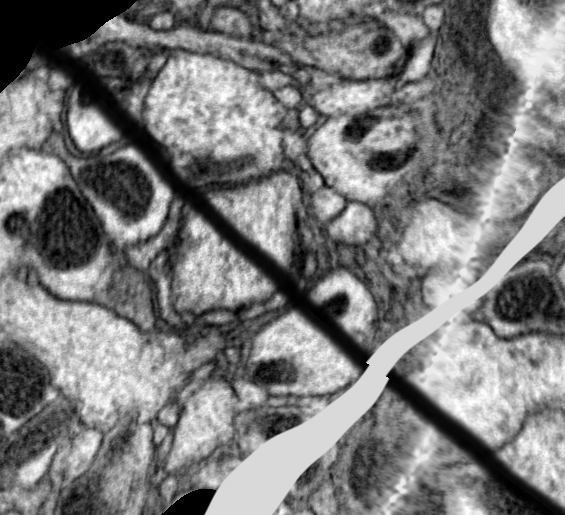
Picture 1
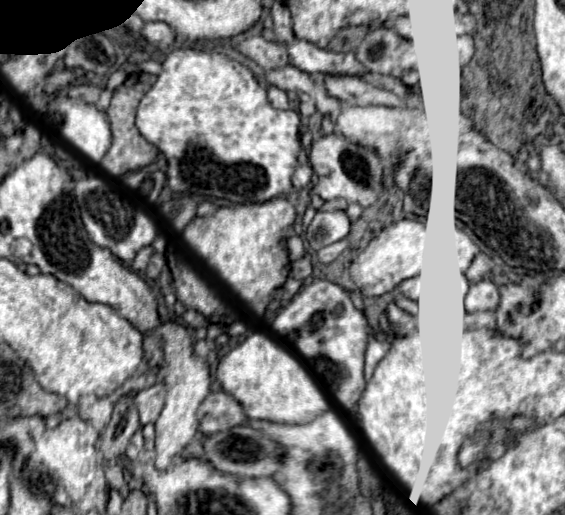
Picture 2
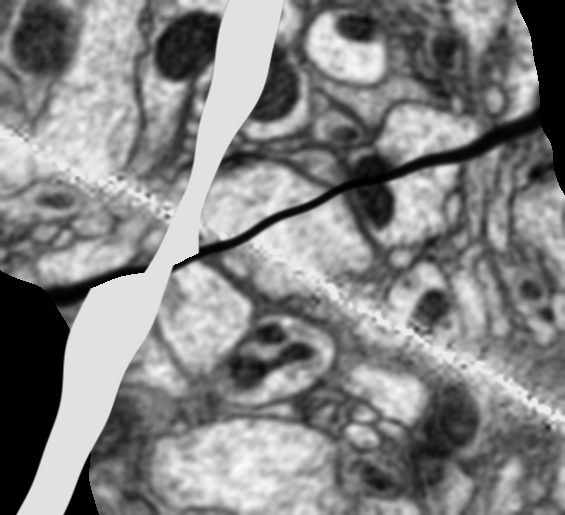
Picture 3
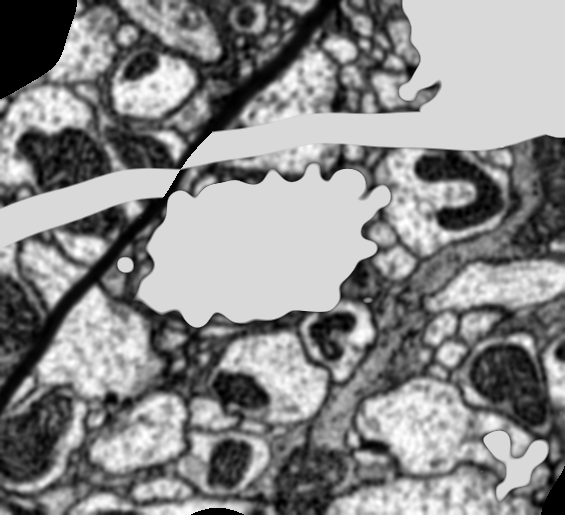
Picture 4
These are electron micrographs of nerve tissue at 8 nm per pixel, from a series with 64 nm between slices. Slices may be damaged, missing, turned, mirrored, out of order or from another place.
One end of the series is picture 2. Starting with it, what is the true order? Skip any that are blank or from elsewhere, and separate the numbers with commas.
2, 3, 1, 4

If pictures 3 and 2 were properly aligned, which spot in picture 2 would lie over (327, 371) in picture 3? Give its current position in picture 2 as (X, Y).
(352, 299)

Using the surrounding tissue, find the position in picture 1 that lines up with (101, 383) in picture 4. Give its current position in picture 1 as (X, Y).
(157, 404)

